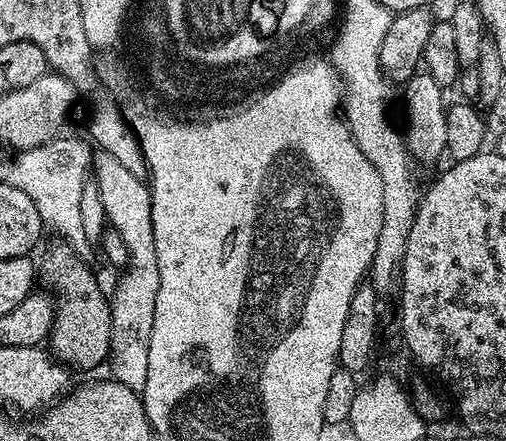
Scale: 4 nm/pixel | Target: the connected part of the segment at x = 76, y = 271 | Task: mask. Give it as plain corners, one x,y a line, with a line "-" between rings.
66,244
54,246
40,262
40,282
56,299
54,303
54,322
50,325
48,350
57,361
67,368
78,370
94,370
105,363
110,357
110,341
112,340
112,316
110,315
110,300
107,291
102,291
100,283
94,279
89,265
81,260

